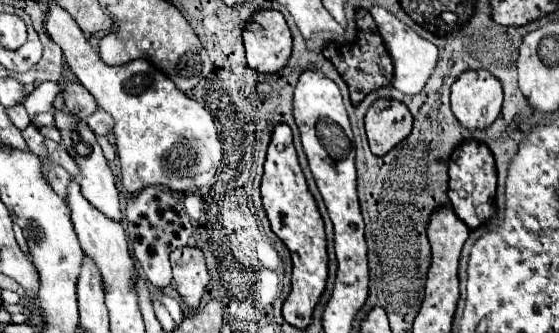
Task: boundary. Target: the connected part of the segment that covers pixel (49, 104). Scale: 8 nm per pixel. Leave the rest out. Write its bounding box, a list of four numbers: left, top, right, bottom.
[23,81,61,125]

